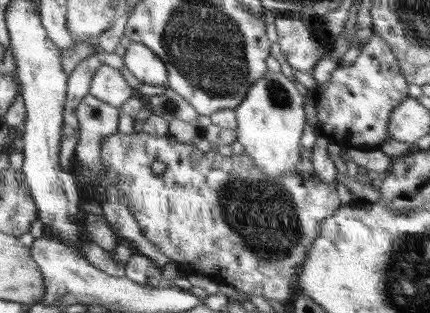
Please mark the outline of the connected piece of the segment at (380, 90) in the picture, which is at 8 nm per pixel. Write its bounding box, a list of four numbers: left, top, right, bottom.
[315,31,408,152]

